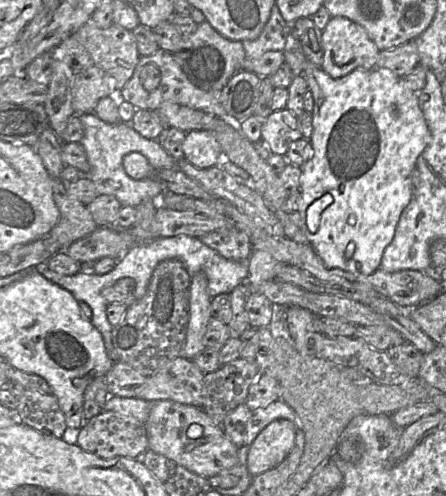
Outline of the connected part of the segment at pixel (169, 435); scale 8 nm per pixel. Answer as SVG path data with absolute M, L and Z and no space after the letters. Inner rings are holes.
M157 400L150 403L149 417L144 423L148 436L149 450L167 457L187 470L207 479L215 478L220 474L234 474L239 477L239 448L232 443L223 428L217 425L202 407L182 404L172 400ZM192 424L202 426L203 434L198 439L190 439L187 435L188 428Z

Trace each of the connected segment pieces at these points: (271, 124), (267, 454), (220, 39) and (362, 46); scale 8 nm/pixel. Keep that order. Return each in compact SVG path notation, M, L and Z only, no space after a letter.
M284 108L272 111L263 121L261 139L267 143L273 154L285 155L289 146L302 138L297 116Z
M277 419L268 424L248 450L247 468L251 476L282 463L295 445L297 430L297 424L288 419Z
M206 20L198 24L194 33L182 36L180 49L172 54L189 81L204 91L222 91L231 77L241 71L241 64L246 58L241 41L225 38Z
M331 17L322 30L323 62L321 69L332 78L343 77L357 68L371 70L377 68L379 49L368 35L367 31L348 18Z

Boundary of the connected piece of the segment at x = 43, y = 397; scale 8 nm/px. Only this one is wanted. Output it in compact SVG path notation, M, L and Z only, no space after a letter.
M25 390L18 398L16 413L22 423L56 438L63 438L68 428L58 399L53 394Z

